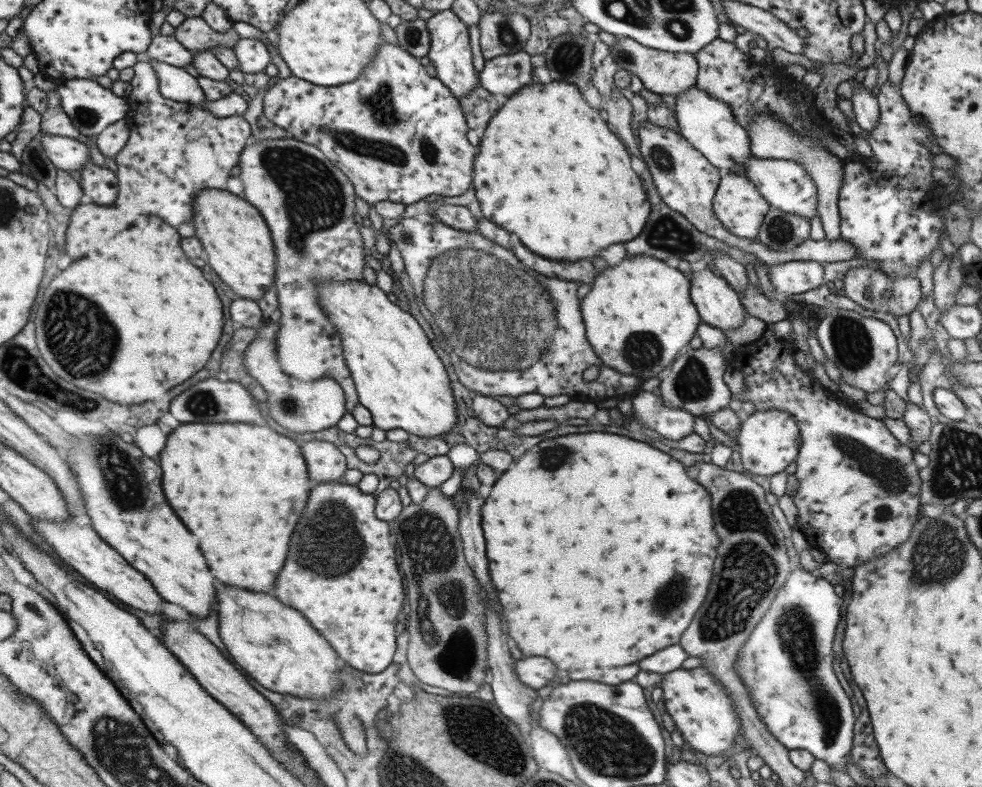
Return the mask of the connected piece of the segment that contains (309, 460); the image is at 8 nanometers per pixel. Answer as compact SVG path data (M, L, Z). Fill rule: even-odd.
M310 441L301 444L310 479L319 482L339 482L348 465L345 454L327 441Z

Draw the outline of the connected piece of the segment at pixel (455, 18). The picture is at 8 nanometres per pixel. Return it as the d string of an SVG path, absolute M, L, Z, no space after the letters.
M450 8L438 11L425 21L426 28L430 31L430 52L426 54L430 63L436 68L437 77L458 98L468 97L475 89L482 87L480 72L474 68L472 50L470 49L469 34L466 23Z

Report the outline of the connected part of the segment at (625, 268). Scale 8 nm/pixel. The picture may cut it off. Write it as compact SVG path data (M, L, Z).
M648 256L628 258L622 264L602 272L590 292L582 291L581 310L588 342L604 367L638 376L646 387L666 373L681 348L686 348L697 335L701 323L701 317L691 298L688 275L679 271L673 263Z

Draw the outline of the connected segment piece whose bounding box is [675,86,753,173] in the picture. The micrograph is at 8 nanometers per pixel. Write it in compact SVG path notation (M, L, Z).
M697 86L676 97L675 119L681 135L723 173L740 166L753 156L750 152L750 137L732 114L730 106L716 100L714 96L706 95Z

